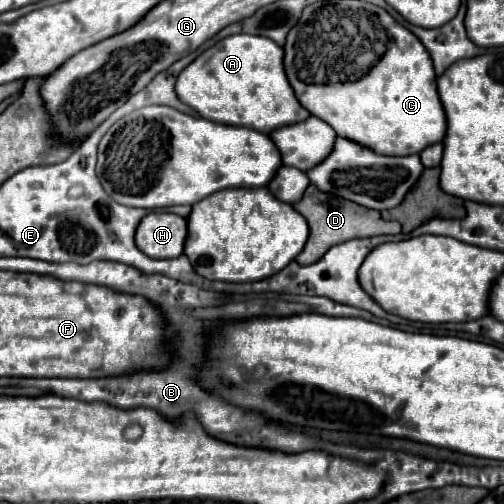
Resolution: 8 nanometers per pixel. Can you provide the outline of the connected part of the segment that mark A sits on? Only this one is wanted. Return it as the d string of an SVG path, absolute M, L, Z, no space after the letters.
M250 34L228 36L204 50L180 72L176 94L206 120L228 126L246 126L262 134L270 134L282 126L310 118L310 112L290 90L282 58L284 50L276 42L270 42L270 38Z

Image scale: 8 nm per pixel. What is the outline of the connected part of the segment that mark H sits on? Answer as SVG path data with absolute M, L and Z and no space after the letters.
M152 212L136 230L136 246L152 258L178 258L184 254L188 222L176 214Z

